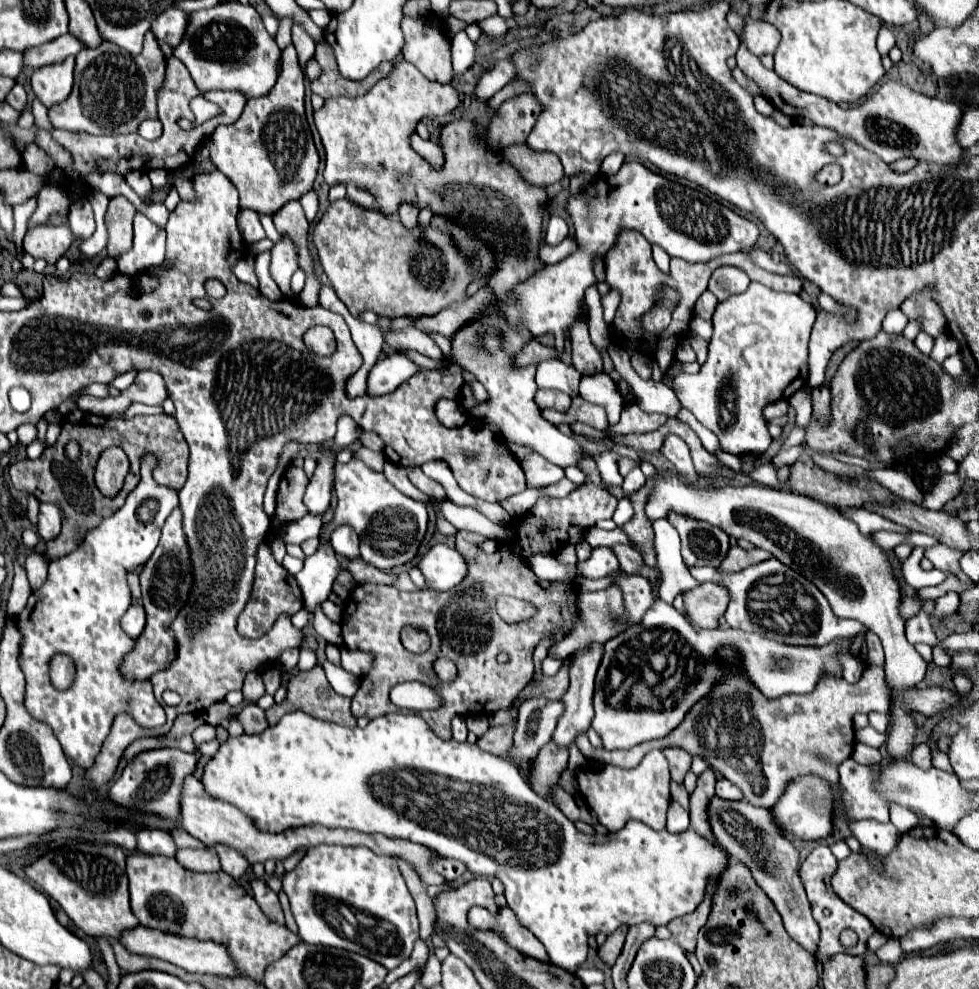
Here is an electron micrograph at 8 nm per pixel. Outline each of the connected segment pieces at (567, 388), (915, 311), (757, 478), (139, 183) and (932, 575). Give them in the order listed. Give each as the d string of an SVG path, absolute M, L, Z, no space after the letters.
M544 360L536 370L536 384L542 390L560 390L568 396L578 396L578 382L582 374L574 366L566 366L560 360Z
M920 290L920 294L914 294L912 298L906 298L900 306L900 310L910 318L910 320L920 320L922 330L929 335L940 336L946 332L946 318L944 312L936 306L932 298L932 290Z
M772 462L754 468L752 474L750 474L750 478L752 478L754 482L764 484L764 486L770 486L770 488L782 488L782 490L788 490L788 480L780 480L780 478L778 478L778 470L774 468Z
M132 170L132 174L126 174L124 176L124 180L128 182L128 186L138 194L138 196L148 196L150 194L150 188L152 188L152 184L150 184L150 178L148 178L148 174L146 172L142 172L142 170L138 170L138 172L134 172Z
M915 547L910 554L908 560L902 562L902 578L906 584L910 584L912 588L924 588L924 586L938 586L940 582L944 582L946 572L942 570L922 570L920 568L920 560L924 557L924 547Z

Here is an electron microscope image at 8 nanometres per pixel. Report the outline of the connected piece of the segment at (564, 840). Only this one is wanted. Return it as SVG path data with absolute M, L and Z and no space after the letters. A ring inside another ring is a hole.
M292 712L292 714L286 714L276 726L268 726L262 734L254 734L254 736L242 734L242 736L238 736L238 738L228 738L224 744L220 744L218 752L216 752L216 754L210 758L210 762L204 766L204 772L202 772L202 784L204 784L204 790L208 790L210 796L220 798L220 800L224 800L224 802L236 806L236 808L242 810L244 814L250 814L252 822L256 822L256 828L258 828L258 830L264 830L264 832L284 832L286 828L296 828L296 826L304 826L304 824L320 824L320 826L328 826L328 828L352 828L352 830L358 830L358 832L382 832L382 834L386 834L386 836L400 836L400 838L412 840L412 842L416 842L416 844L430 846L432 852L436 852L436 854L440 854L440 856L444 856L444 858L460 860L462 864L466 864L466 868L468 868L474 876L478 874L478 876L486 876L486 878L488 878L488 876L498 878L498 880L504 884L504 890L506 890L504 894L506 894L508 906L516 912L520 924L526 926L528 930L532 930L532 932L536 934L536 938L544 944L544 948L546 948L548 954L550 954L550 960L552 960L556 966L560 966L560 968L564 968L564 970L570 970L570 972L574 972L574 970L586 960L586 952L588 952L588 934L598 934L598 932L610 934L610 932L614 932L614 930L616 930L618 926L622 926L622 924L628 924L628 926L632 926L632 924L640 924L640 922L652 922L654 926L668 924L672 918L676 918L676 916L684 916L684 914L696 910L696 906L704 900L704 894L706 894L708 884L710 884L714 878L718 878L720 872L722 872L726 866L730 866L730 862L732 862L732 856L728 856L728 852L724 850L724 846L720 846L718 842L708 842L708 840L704 840L704 836L698 836L692 828L688 828L686 832L680 832L680 834L672 834L672 832L668 832L668 830L656 832L656 830L652 830L650 826L644 826L644 824L638 822L638 820L630 820L622 830L618 830L618 832L610 832L610 834L606 834L606 836L602 836L602 834L596 834L596 836L584 834L584 832L576 830L574 822L568 820L564 814L560 814L560 810L556 810L556 806L554 806L550 800L538 796L538 794L528 786L528 782L520 776L520 772L516 770L516 766L510 766L510 764L506 762L504 768L498 770L496 764L494 764L494 758L500 758L500 756L494 756L494 754L490 754L490 752L484 752L484 750L480 750L476 744L470 744L470 742L456 742L456 740L448 740L448 742L444 742L444 740L436 738L436 734L428 728L428 724L426 724L420 716L416 716L416 714L386 714L386 716L380 716L380 718L370 720L370 724L368 724L366 728L358 728L358 726L356 726L356 728L344 728L344 726L338 726L338 724L332 724L332 722L322 722L322 720L310 718L310 716L304 714L304 712ZM374 776L382 776L382 778L384 778L384 798L382 798L382 796L378 798L378 786L376 786L376 796L374 796L374 790L372 790L372 778L374 778Z

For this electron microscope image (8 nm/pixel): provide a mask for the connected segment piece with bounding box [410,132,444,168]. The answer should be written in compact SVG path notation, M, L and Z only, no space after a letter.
M412 132L412 134L410 134L410 146L412 146L420 156L424 156L428 162L432 162L436 168L444 162L442 150L440 150L434 142L422 140L422 138L418 136L418 132Z

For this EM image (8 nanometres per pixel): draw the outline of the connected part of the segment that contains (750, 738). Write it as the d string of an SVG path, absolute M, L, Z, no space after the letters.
M732 646L720 650L724 664L722 678L712 686L710 694L700 698L692 710L684 716L684 722L672 730L666 738L642 742L630 750L604 750L592 748L586 733L576 737L580 752L604 764L620 768L634 768L640 764L646 752L654 748L676 746L684 748L692 756L704 758L716 772L724 774L736 784L744 798L760 808L772 808L780 798L784 784L800 774L818 774L832 784L838 782L836 766L852 756L854 748L854 714L890 712L892 694L884 684L884 670L880 666L866 666L862 678L856 684L848 684L844 678L824 676L816 684L812 694L784 694L780 698L764 698L752 680L738 668L740 654Z

